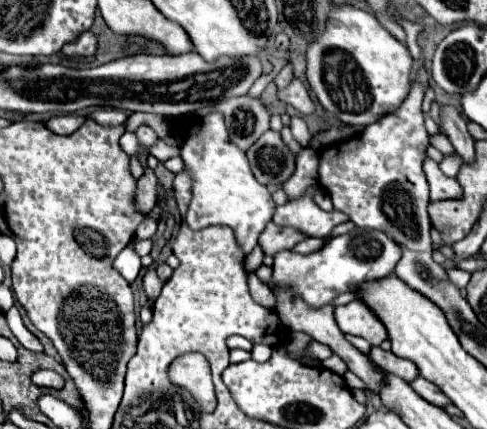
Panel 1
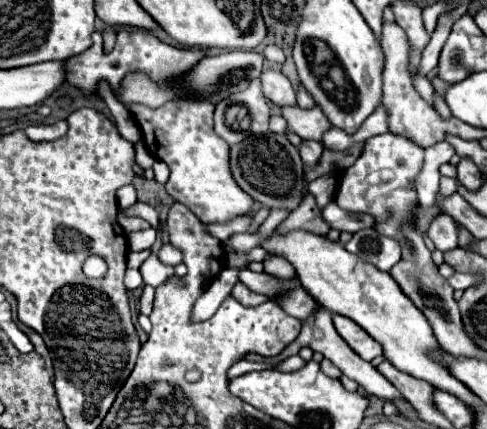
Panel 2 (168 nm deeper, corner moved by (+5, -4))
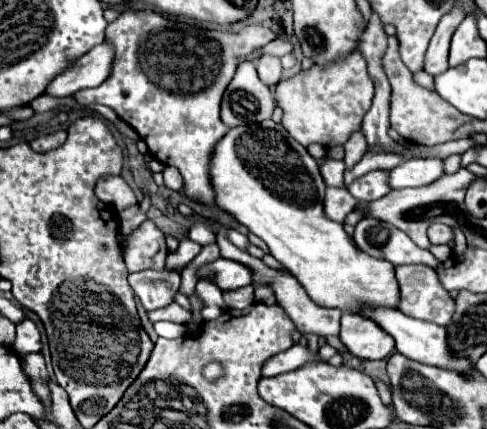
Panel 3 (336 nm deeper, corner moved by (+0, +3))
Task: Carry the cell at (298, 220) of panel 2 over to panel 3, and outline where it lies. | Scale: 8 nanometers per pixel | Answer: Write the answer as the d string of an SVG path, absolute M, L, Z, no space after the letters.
M326 187L326 197L324 197L324 213L332 221L342 223L344 217L356 207L356 199L340 187Z

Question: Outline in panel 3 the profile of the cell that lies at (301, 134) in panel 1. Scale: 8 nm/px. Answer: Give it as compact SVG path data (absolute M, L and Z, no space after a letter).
M322 157L320 159L320 173L326 181L326 185L332 187L342 187L342 175L344 175L344 161L342 159L332 159L332 157Z

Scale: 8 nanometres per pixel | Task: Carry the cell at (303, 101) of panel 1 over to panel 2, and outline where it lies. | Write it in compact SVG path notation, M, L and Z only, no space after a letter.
M279 70L261 72L261 90L263 90L263 96L277 106L295 104L295 90L293 90L289 78Z

